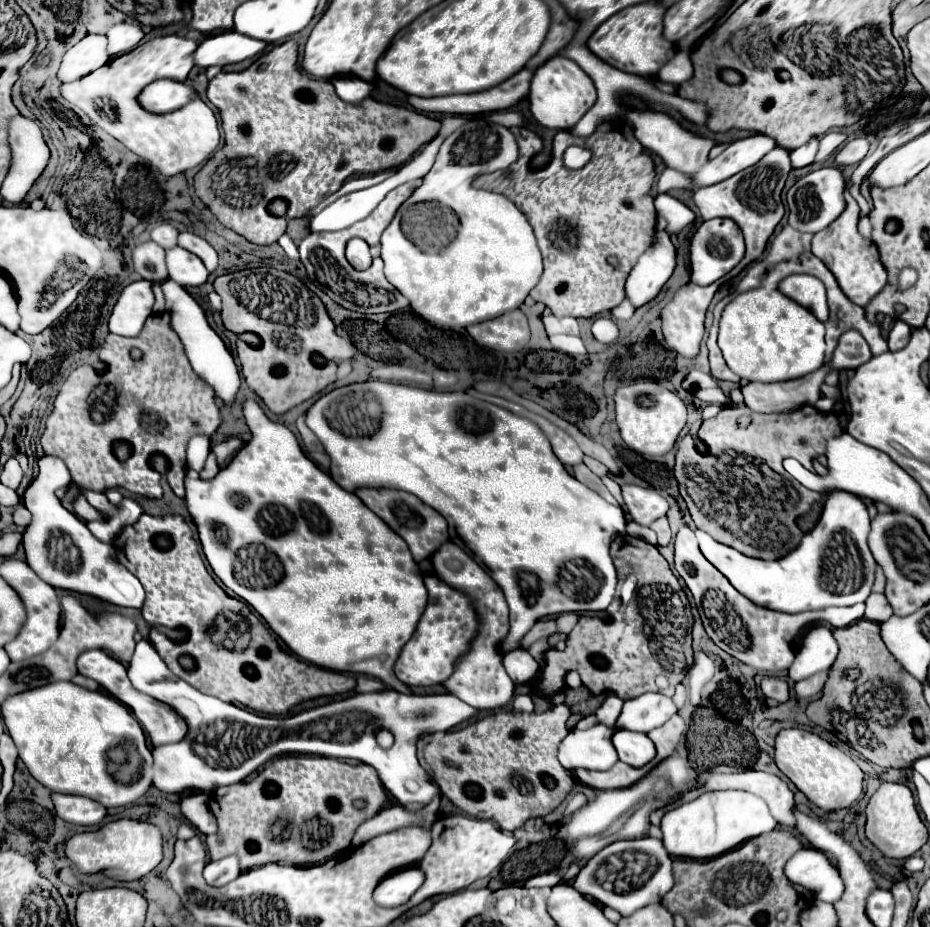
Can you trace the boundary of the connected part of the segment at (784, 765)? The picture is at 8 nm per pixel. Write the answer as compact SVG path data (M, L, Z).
M783 729L775 739L775 763L793 785L819 809L835 811L849 807L863 791L863 771L839 747L805 729Z

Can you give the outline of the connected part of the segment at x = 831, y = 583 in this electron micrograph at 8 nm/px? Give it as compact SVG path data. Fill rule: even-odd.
M831 491L827 495L821 519L815 525L815 529L809 531L801 539L801 545L783 559L763 561L763 559L747 557L733 547L717 543L705 531L697 531L697 539L705 559L713 563L729 579L729 583L739 593L749 597L753 603L765 605L767 609L774 611L801 613L801 611L823 610L829 605L855 605L869 597L873 581L863 579L865 585L861 585L861 589L849 591L847 585L849 577L845 577L845 569L843 569L845 565L849 565L847 547L867 545L869 531L871 531L871 519L861 499L847 491Z

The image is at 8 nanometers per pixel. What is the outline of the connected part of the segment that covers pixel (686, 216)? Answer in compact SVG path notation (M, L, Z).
M657 195L655 209L657 209L657 215L667 221L665 231L671 235L681 233L689 223L695 221L695 213L671 195Z

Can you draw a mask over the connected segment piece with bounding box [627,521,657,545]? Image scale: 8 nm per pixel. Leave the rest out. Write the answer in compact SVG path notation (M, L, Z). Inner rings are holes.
M629 521L629 523L627 523L627 533L633 535L633 537L639 537L639 539L651 543L651 545L657 545L657 535L655 535L655 531L649 529L649 527L645 527L645 525L639 525L639 523L635 523L635 521Z

